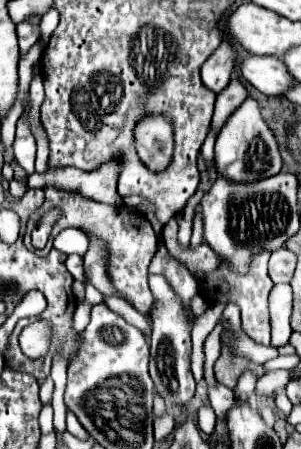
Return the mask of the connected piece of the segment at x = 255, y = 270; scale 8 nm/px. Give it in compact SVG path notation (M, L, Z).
M260 251L252 257L250 261L250 269L248 273L236 273L232 269L232 265L228 265L228 261L220 263L218 269L214 273L196 273L198 279L198 287L200 287L200 295L214 299L214 303L226 303L232 301L240 307L242 313L242 325L248 337L252 337L256 343L268 345L270 343L270 315L268 315L268 293L274 287L272 279L268 277L268 251Z

